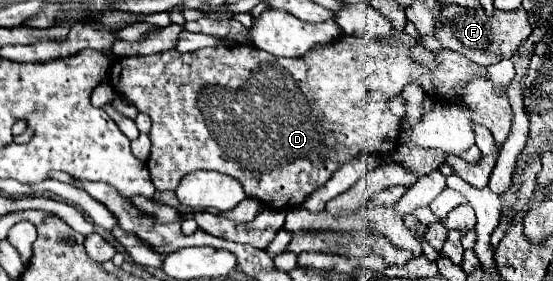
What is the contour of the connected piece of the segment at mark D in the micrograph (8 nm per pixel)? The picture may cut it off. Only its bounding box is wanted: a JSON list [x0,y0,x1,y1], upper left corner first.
[109,32,487,210]

